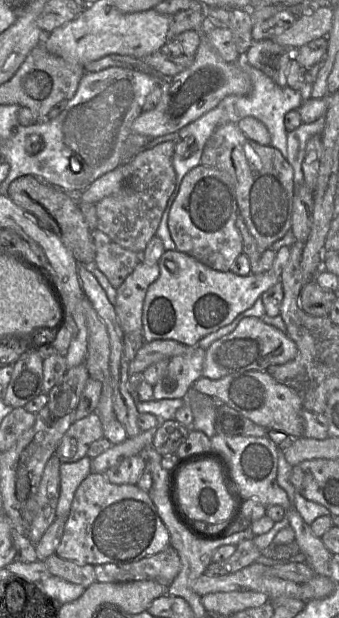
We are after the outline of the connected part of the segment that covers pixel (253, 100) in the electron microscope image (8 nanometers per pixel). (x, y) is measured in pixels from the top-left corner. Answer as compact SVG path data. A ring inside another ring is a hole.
M241 56L236 61L236 63L238 63L243 71L245 71L250 77L252 84L250 93L247 95L226 96L214 108L182 128L182 130L186 130L186 136L193 136L195 141L197 141L197 149L188 158L182 158L174 154L173 167L176 172L176 181L182 182L184 176L192 168L201 165L203 147L207 139L211 136L217 127L229 122L237 123L245 117L254 117L262 122L270 134L270 146L279 150L281 154L286 157L288 131L284 125L284 117L289 111L298 109L302 104L303 101L300 92L289 86L281 87L277 85L262 71L248 64L244 59L244 56Z

